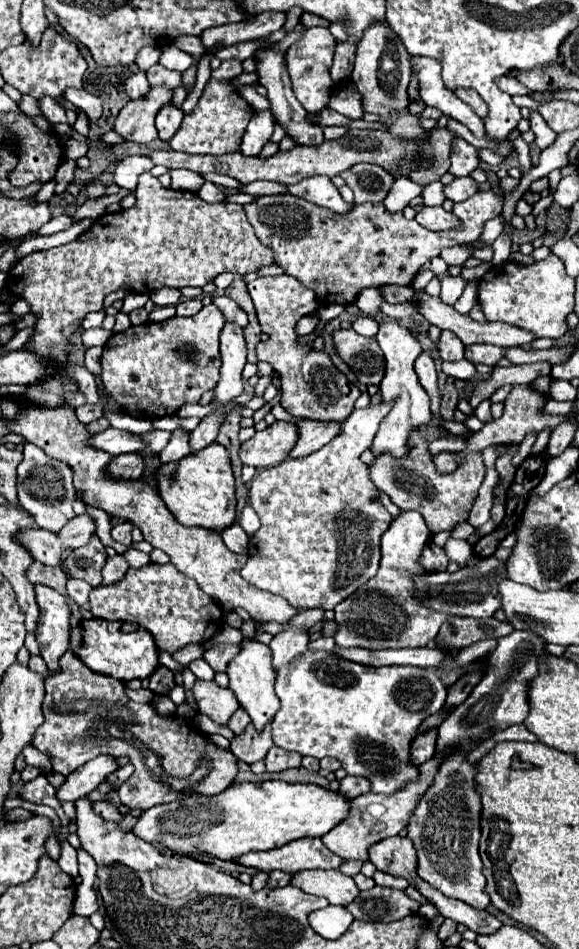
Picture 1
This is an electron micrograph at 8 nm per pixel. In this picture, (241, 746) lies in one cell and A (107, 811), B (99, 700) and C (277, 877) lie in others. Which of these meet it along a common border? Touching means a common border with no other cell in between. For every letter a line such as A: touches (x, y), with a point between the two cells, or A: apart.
A: apart
B: touches (233, 754)
C: apart

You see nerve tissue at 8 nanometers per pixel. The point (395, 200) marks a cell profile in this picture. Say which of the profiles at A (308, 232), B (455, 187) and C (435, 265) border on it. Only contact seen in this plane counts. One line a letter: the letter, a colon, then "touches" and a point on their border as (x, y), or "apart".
A: touches (389, 210)
B: apart
C: apart

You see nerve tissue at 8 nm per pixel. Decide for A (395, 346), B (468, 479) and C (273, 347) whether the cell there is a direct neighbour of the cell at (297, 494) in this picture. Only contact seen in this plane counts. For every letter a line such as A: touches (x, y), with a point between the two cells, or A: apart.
A: touches (382, 419)
B: touches (372, 480)
C: touches (348, 415)

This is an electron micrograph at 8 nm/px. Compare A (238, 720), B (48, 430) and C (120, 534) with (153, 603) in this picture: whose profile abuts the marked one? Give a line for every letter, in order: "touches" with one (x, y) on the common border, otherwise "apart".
A: apart
B: touches (198, 585)
C: apart

